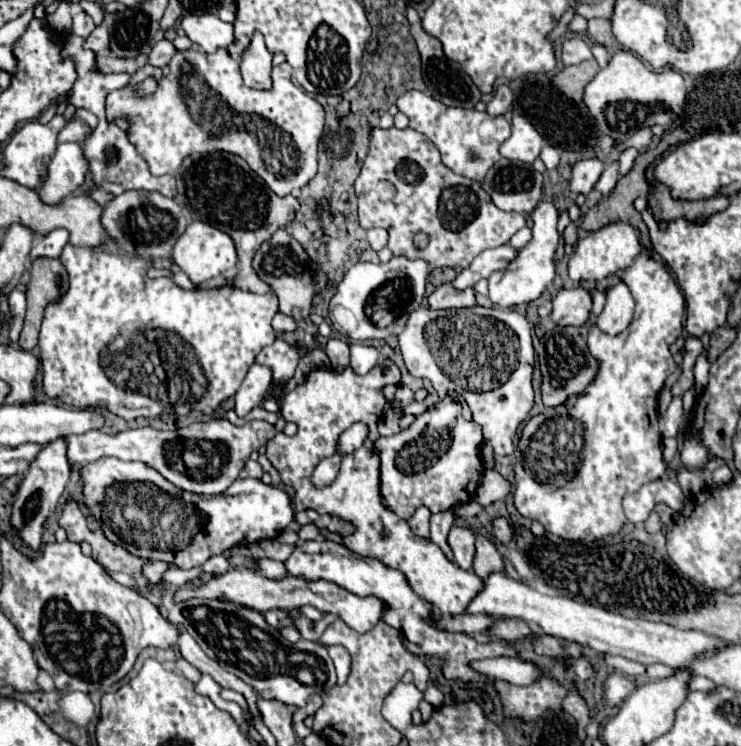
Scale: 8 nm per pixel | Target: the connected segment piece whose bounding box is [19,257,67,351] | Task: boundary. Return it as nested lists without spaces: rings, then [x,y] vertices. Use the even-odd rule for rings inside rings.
[[[41,257],[31,265],[31,283],[27,289],[27,317],[19,345],[31,351],[37,345],[43,311],[51,301],[59,301],[67,291],[67,271],[59,259]]]

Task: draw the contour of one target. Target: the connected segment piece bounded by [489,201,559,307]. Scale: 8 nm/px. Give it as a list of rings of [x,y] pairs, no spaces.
[[[541,201],[533,211],[533,239],[519,251],[519,255],[509,263],[505,271],[497,271],[489,277],[489,297],[499,307],[515,307],[523,303],[537,301],[549,283],[555,279],[555,251],[559,245],[559,233],[557,233],[557,209],[549,201]]]

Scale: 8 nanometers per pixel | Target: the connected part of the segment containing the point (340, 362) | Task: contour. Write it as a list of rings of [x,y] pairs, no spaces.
[[[329,339],[325,345],[325,353],[331,359],[331,365],[337,373],[341,373],[349,365],[349,343],[341,339]]]

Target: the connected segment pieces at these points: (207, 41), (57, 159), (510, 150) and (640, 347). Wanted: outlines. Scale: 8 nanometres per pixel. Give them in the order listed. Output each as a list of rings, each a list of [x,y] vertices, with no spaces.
[[[189,15],[183,17],[181,25],[187,37],[205,53],[215,53],[219,47],[229,47],[231,43],[235,43],[233,23],[225,23],[217,15]]]
[[[59,143],[57,151],[49,165],[49,175],[39,189],[39,197],[43,203],[61,205],[61,201],[83,185],[85,177],[89,175],[87,159],[83,157],[83,149],[79,143]]]
[[[515,115],[511,121],[511,127],[513,127],[513,133],[501,145],[501,155],[511,161],[533,163],[545,145],[543,137],[523,115]]]
[[[639,255],[635,259],[635,263],[629,267],[629,269],[619,270],[616,276],[624,282],[633,293],[635,297],[635,317],[629,325],[629,329],[625,333],[619,333],[615,337],[609,337],[607,333],[603,333],[599,327],[591,327],[589,333],[587,333],[587,345],[589,345],[589,351],[593,357],[599,359],[599,373],[595,377],[595,381],[577,397],[569,397],[565,405],[559,405],[559,407],[551,407],[551,413],[541,413],[537,417],[533,417],[525,429],[523,429],[523,435],[519,439],[519,445],[517,445],[517,451],[515,451],[515,457],[517,457],[517,465],[515,467],[515,491],[513,491],[513,497],[515,497],[515,507],[517,511],[523,515],[523,517],[529,517],[531,521],[539,521],[547,531],[551,531],[553,535],[559,535],[563,539],[583,539],[583,541],[595,541],[595,539],[601,539],[605,535],[613,535],[613,533],[619,533],[621,527],[627,523],[627,517],[623,513],[623,507],[621,507],[621,499],[625,493],[635,493],[643,479],[641,475],[645,473],[647,475],[647,481],[651,479],[657,479],[665,473],[665,463],[663,463],[663,457],[661,457],[661,433],[659,433],[659,425],[657,425],[657,405],[655,405],[655,399],[657,399],[657,393],[661,391],[665,379],[677,369],[675,363],[673,363],[673,357],[669,353],[669,345],[681,337],[681,331],[683,331],[683,315],[685,315],[685,299],[683,299],[683,293],[679,291],[675,279],[671,277],[671,273],[667,271],[667,267],[663,265],[663,261],[657,261],[649,255]]]

